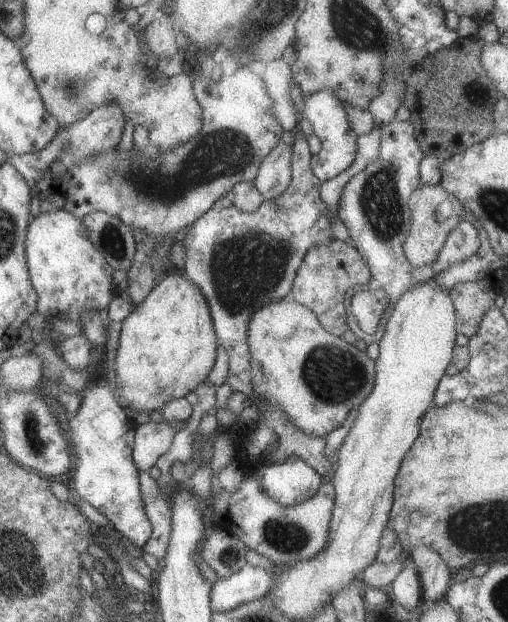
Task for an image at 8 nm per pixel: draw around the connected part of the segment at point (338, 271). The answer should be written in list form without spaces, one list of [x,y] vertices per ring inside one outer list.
[[[333,238],[327,244],[320,243],[307,250],[296,270],[291,293],[295,302],[314,312],[325,332],[340,337],[348,329],[343,294],[349,286],[366,285],[369,278],[369,267],[353,244]]]

